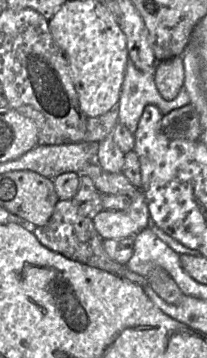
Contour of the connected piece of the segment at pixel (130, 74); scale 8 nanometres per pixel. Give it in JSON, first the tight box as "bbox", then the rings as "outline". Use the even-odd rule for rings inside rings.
{"bbox":[114,60,190,134],"outline":[[[129,60],[126,65],[119,102],[114,109],[118,110],[119,122],[134,134],[147,105],[155,105],[164,116],[189,103],[190,98],[184,86],[173,100],[167,101],[162,98],[155,84],[154,72],[140,71]]]}

